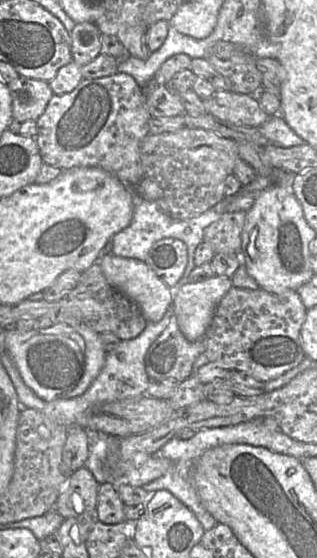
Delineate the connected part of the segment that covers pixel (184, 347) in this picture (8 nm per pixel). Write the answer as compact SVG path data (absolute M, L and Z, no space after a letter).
M173 314L165 330L146 352L144 358L146 373L149 379L182 382L193 375L193 364L204 351L204 338L197 341L187 340Z

